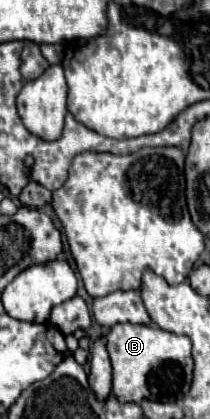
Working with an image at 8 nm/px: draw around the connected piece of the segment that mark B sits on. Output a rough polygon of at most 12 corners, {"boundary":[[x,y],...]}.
{"boundary":[[158,325],[106,333],[120,403],[180,401],[190,339]]}

